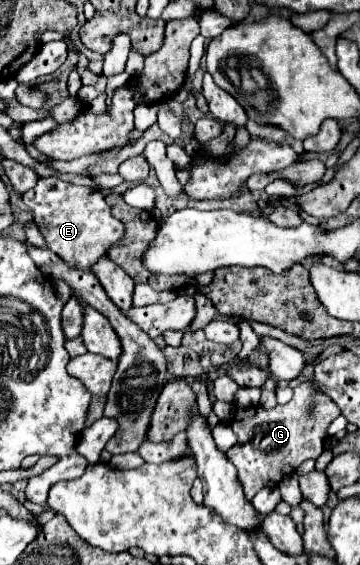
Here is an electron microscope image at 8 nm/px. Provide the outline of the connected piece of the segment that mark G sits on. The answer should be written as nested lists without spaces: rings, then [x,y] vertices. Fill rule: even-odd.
[[[303,382],[295,388],[295,396],[285,406],[277,406],[273,410],[265,410],[263,406],[235,410],[231,428],[237,434],[239,442],[227,452],[227,458],[235,464],[239,472],[239,482],[243,486],[247,500],[253,500],[253,496],[261,488],[277,486],[283,480],[283,476],[293,474],[309,458],[317,460],[323,452],[327,428],[341,412],[327,394],[319,394],[319,402],[313,410],[311,400],[315,400],[313,388],[311,384]]]

